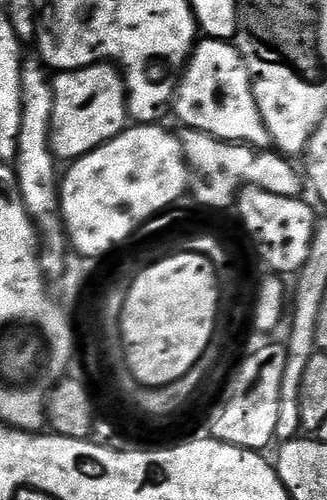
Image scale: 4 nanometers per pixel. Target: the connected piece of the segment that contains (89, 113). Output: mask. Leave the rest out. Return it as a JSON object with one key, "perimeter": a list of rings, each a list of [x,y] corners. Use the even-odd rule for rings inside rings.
{"perimeter":[[[96,62],[68,72],[55,72],[51,149],[56,161],[70,162],[117,138],[129,124],[127,83],[114,63]]]}

